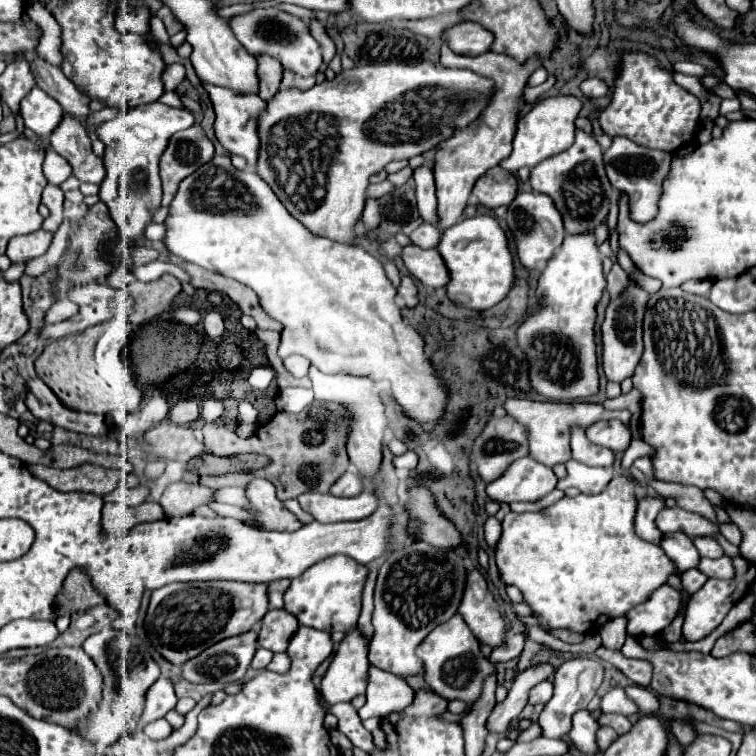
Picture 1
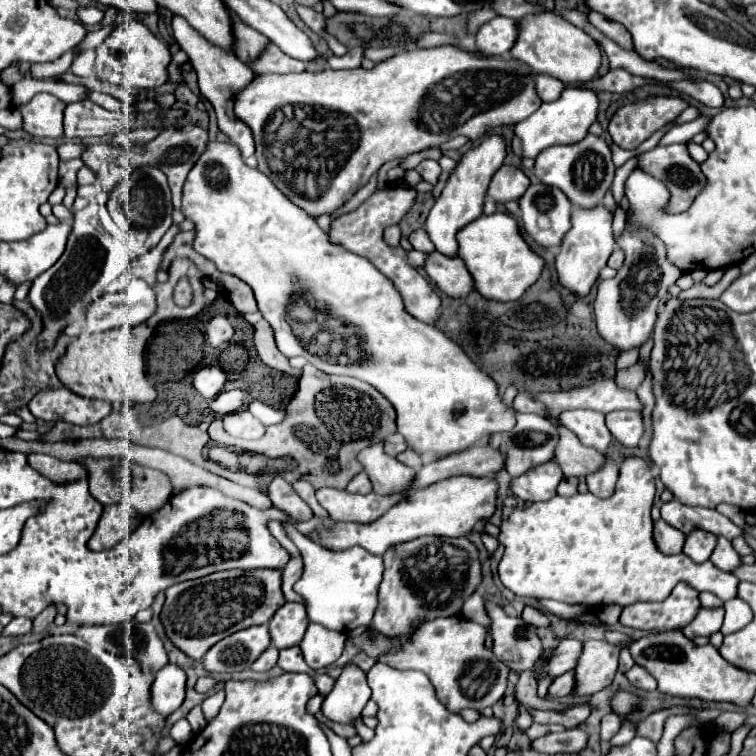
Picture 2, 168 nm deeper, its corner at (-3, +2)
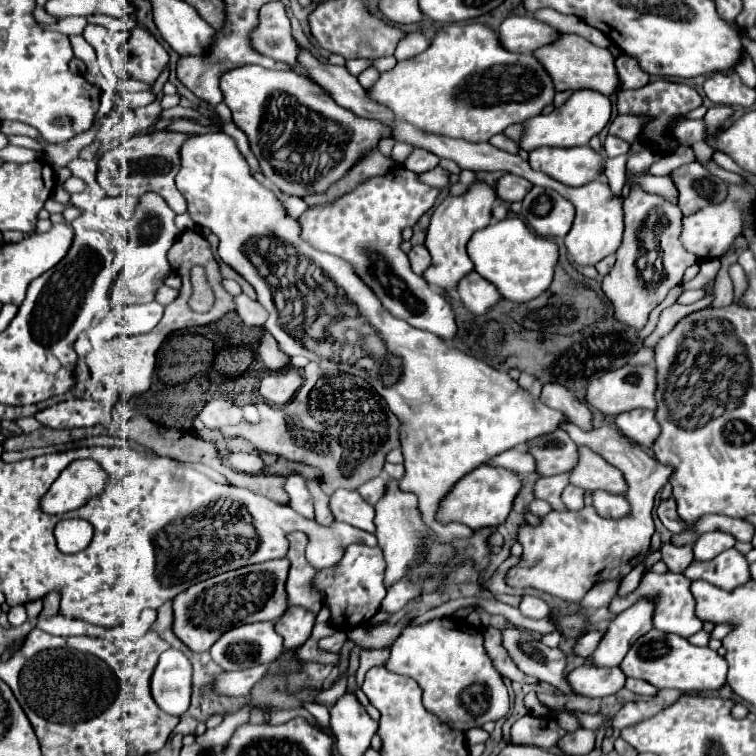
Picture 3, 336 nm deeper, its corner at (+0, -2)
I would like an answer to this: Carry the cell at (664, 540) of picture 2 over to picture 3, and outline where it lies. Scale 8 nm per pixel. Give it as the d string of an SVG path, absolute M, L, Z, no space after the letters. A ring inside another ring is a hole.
M665 544L665 546L661 548L661 556L663 556L663 562L667 564L669 572L673 572L673 574L683 574L685 568L693 562L691 546L675 548L673 544Z

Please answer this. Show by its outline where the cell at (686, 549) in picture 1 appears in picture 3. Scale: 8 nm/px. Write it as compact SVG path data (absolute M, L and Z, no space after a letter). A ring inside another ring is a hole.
M705 532L699 536L699 540L693 544L695 560L713 560L723 550L729 550L735 546L735 538L727 532Z

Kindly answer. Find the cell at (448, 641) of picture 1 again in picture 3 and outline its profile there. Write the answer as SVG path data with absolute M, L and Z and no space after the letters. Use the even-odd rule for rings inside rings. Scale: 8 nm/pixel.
M439 618L419 626L407 626L391 646L391 656L385 666L397 674L413 678L423 688L423 706L453 730L467 732L471 728L481 728L485 722L495 722L509 712L507 686L485 652L483 630L467 622L455 618Z

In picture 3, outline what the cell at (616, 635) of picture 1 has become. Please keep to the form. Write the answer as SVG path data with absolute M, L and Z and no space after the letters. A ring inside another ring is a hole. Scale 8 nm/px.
M579 666L569 672L569 682L573 690L581 696L603 698L619 692L625 686L625 674L621 668L599 668L599 666Z

